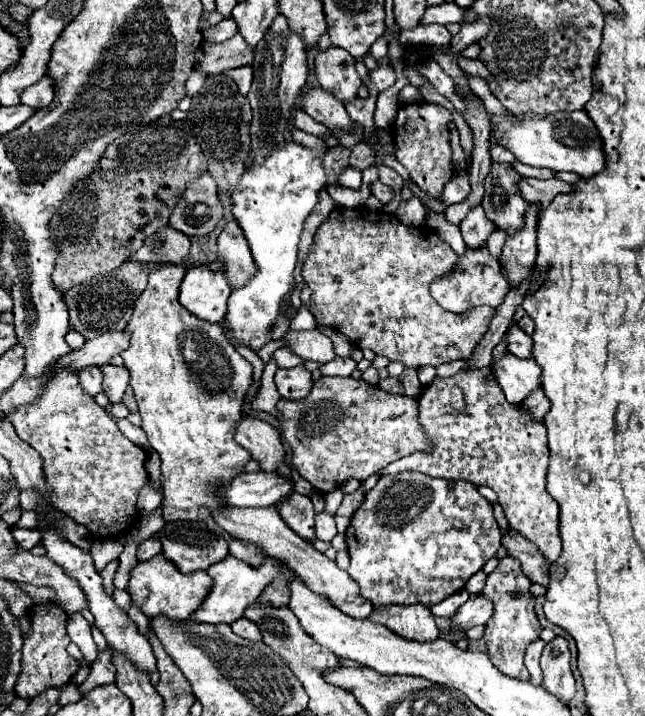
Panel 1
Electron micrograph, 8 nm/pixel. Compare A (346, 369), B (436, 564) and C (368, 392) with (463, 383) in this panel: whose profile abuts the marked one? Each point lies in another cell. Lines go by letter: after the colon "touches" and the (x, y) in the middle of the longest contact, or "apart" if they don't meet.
A: apart
B: touches (431, 475)
C: touches (424, 434)

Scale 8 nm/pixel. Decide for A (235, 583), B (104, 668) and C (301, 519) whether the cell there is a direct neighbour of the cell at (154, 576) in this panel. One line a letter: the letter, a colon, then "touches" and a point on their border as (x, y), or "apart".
A: touches (204, 595)
B: apart
C: apart

